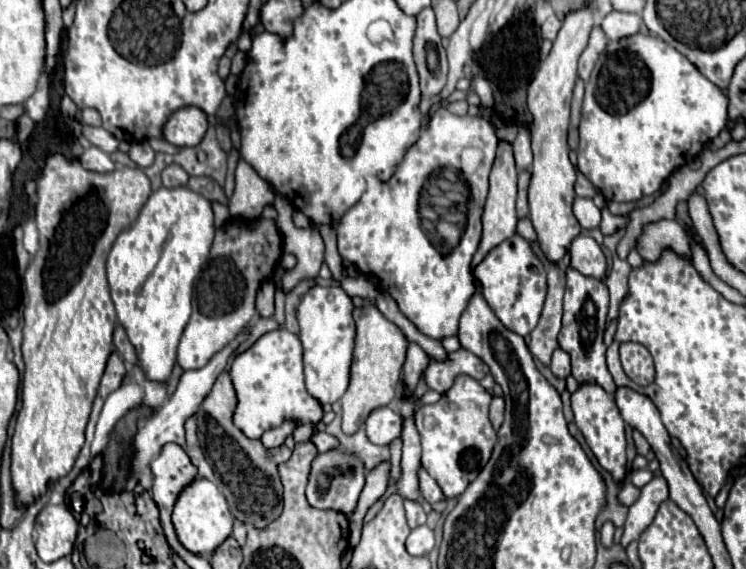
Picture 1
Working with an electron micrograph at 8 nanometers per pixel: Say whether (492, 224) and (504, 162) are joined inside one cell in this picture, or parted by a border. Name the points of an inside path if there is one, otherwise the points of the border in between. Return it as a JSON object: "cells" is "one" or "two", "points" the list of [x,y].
{"cells":"one","points":[[501,193]]}

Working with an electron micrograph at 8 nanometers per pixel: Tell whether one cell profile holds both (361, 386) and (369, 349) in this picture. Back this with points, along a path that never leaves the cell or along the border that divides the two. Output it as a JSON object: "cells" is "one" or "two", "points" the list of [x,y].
{"cells":"one","points":[[377,371]]}

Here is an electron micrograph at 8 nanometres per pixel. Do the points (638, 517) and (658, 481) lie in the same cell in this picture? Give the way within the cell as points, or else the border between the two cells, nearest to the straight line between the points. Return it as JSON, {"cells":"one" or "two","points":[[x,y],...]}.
{"cells":"one","points":[[647,494]]}

